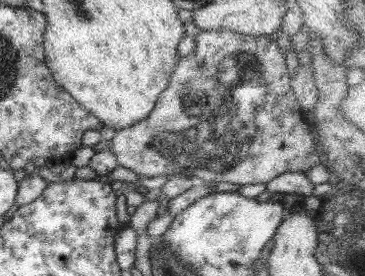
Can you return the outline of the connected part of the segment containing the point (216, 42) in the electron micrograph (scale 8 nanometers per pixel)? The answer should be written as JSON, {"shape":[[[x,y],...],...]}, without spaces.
{"shape":[[[224,29],[220,31],[200,31],[195,34],[193,40],[194,49],[192,53],[176,60],[173,70],[168,75],[168,84],[158,94],[152,110],[132,126],[117,130],[116,134],[111,138],[108,149],[114,153],[118,166],[124,166],[124,168],[132,170],[136,175],[142,174],[146,178],[162,176],[163,174],[168,174],[169,176],[183,174],[184,176],[199,178],[204,183],[229,182],[230,184],[244,186],[244,184],[266,184],[284,171],[304,173],[311,166],[320,163],[321,157],[316,149],[312,128],[308,127],[304,113],[296,103],[296,98],[290,86],[291,75],[284,64],[284,55],[274,41],[269,39],[267,35],[252,37]]]}

